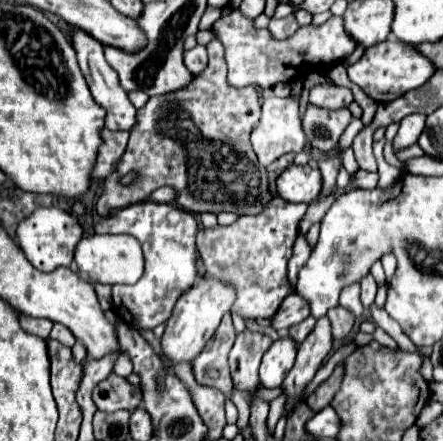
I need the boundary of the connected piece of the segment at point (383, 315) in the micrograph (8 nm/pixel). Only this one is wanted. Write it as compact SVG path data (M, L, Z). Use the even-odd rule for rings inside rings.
M372 303L370 305L370 319L378 325L378 327L382 327L396 343L398 343L398 347L400 349L406 349L406 351L416 351L416 347L412 345L412 341L402 333L402 329L400 329L400 325L396 325L396 321L384 311L384 309L380 309L376 303Z

